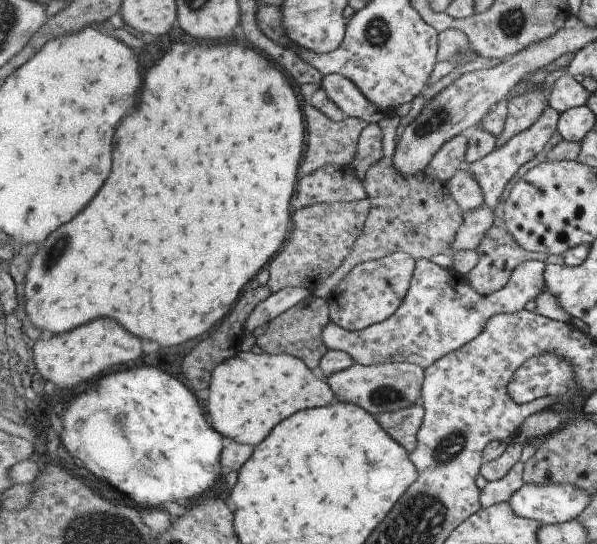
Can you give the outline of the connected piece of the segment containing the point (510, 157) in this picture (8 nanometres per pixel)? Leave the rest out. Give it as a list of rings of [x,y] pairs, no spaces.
[[[550,105],[546,107],[546,110],[541,114],[541,117],[531,126],[529,129],[522,131],[519,135],[512,137],[507,143],[502,146],[498,146],[493,153],[490,153],[482,160],[476,161],[471,165],[465,165],[466,170],[469,170],[481,184],[486,203],[493,210],[495,205],[499,203],[501,199],[501,193],[503,189],[507,187],[507,183],[519,173],[519,169],[533,161],[545,147],[547,143],[551,141],[553,133],[557,131],[557,123],[559,123],[559,112],[553,109]]]

